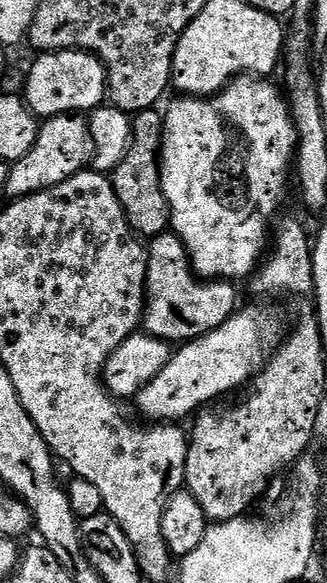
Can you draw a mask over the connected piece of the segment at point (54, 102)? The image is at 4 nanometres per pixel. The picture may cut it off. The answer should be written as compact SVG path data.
M87 50L44 52L28 70L28 83L22 97L37 119L47 120L59 114L91 112L106 102L108 84L103 62Z

